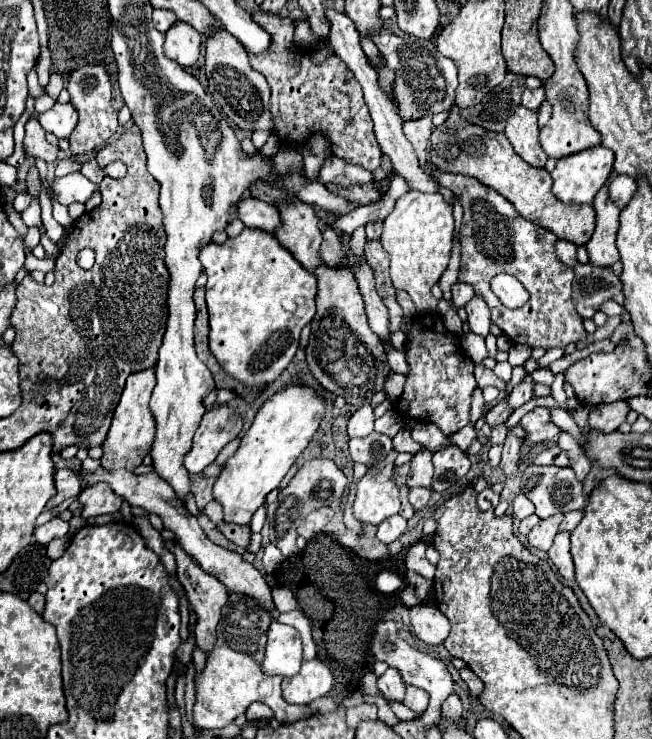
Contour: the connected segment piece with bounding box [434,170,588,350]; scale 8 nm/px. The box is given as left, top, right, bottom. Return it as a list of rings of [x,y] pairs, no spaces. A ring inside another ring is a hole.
[[[436,170],[434,176],[438,178],[440,186],[450,188],[460,198],[464,208],[464,224],[460,230],[462,262],[458,280],[472,284],[476,294],[486,300],[492,322],[510,338],[510,342],[526,344],[532,350],[552,350],[584,340],[588,332],[584,330],[582,318],[576,314],[572,304],[574,270],[556,258],[558,238],[550,230],[522,218],[504,196],[490,190],[480,180],[440,170]],[[502,272],[516,276],[530,294],[530,300],[518,310],[508,310],[502,306],[502,302],[490,290],[490,280]]]

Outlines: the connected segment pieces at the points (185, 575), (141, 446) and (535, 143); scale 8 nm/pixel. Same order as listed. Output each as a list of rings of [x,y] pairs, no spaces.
[[[166,540],[164,546],[176,556],[176,564],[178,564],[178,580],[180,584],[186,588],[186,594],[188,594],[188,600],[198,616],[198,622],[194,626],[194,636],[196,636],[196,644],[204,650],[204,652],[210,652],[214,648],[214,642],[216,642],[216,624],[220,620],[220,610],[222,606],[226,604],[228,600],[228,588],[216,580],[216,576],[212,574],[204,574],[204,570],[200,568],[200,564],[188,554],[184,552],[184,548],[172,540]]]
[[[154,368],[140,370],[140,372],[134,372],[128,376],[120,404],[116,406],[116,412],[114,412],[114,418],[112,418],[110,430],[108,430],[108,438],[102,446],[104,456],[102,456],[100,464],[106,470],[126,468],[132,472],[142,464],[142,458],[150,452],[154,436],[156,436],[156,420],[154,420],[150,406],[148,406],[154,384],[156,384],[156,370]]]
[[[518,106],[516,112],[508,118],[506,122],[506,130],[504,130],[506,138],[510,140],[510,144],[514,146],[514,150],[530,164],[536,168],[542,168],[548,160],[548,156],[544,154],[542,146],[540,146],[540,128],[536,124],[536,112]]]

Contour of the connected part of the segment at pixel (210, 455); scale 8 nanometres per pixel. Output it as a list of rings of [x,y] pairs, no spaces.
[[[216,406],[206,410],[196,434],[192,438],[192,448],[184,456],[184,466],[190,474],[200,474],[208,464],[212,464],[218,452],[234,440],[242,430],[242,416],[230,406]]]

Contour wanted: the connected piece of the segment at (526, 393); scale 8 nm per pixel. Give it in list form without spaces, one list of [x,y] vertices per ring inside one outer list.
[[[526,376],[518,386],[514,386],[512,394],[508,396],[508,408],[516,410],[516,408],[520,408],[522,404],[526,404],[528,400],[532,400],[532,398],[534,398],[534,394],[532,394],[532,384],[534,384],[532,378]]]

